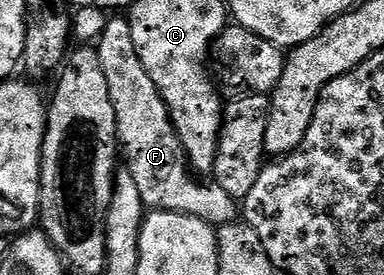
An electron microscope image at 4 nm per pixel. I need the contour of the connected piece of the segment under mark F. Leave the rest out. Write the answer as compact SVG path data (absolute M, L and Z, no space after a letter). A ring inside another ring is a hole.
M123 16L108 17L105 24L105 32L97 40L97 49L101 68L105 71L105 80L109 83L109 100L113 100L113 112L117 116L117 132L122 157L127 157L125 169L133 176L133 181L141 191L141 200L148 211L164 210L165 212L177 212L197 216L216 228L236 221L241 214L240 203L229 192L225 192L214 184L206 186L193 173L187 154L183 150L183 144L179 139L179 133L171 119L171 109L165 104L157 84L145 72L145 64L141 64L141 56L137 56L137 47L133 44L133 28L130 21Z

